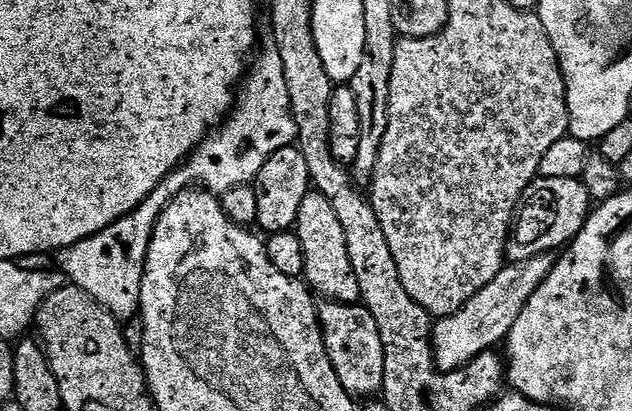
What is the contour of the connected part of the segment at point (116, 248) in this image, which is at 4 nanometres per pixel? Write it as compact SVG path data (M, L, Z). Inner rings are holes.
M267 48L258 61L253 61L248 79L241 85L242 92L240 88L229 117L222 121L217 130L211 131L183 163L169 172L158 183L156 190L152 190L152 194L148 194L148 198L136 206L136 210L112 222L112 226L100 230L95 236L84 238L57 252L57 271L73 287L87 292L118 321L127 322L139 315L138 299L148 246L154 237L154 228L170 201L191 186L201 186L205 191L221 194L241 184L253 185L264 162L268 162L276 150L291 147L297 141L296 122L288 102L288 84L284 82L284 66L277 48Z

